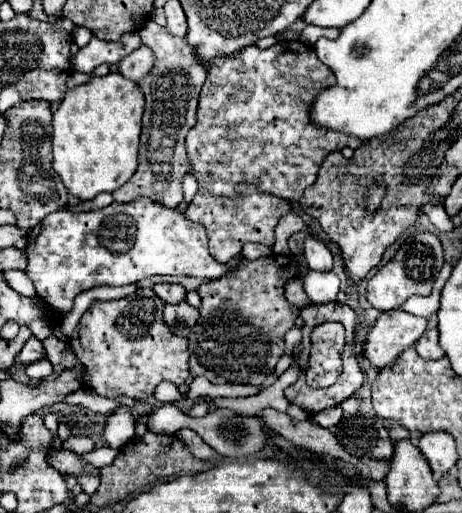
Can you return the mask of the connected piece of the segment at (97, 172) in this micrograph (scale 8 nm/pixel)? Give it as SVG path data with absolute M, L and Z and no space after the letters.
M119 72L107 74L103 78L93 78L85 86L67 90L63 102L57 106L52 117L52 167L63 180L67 192L79 200L93 200L101 192L113 192L121 188L137 170L139 134L141 134L141 114L143 114L141 92L135 82L123 78Z

